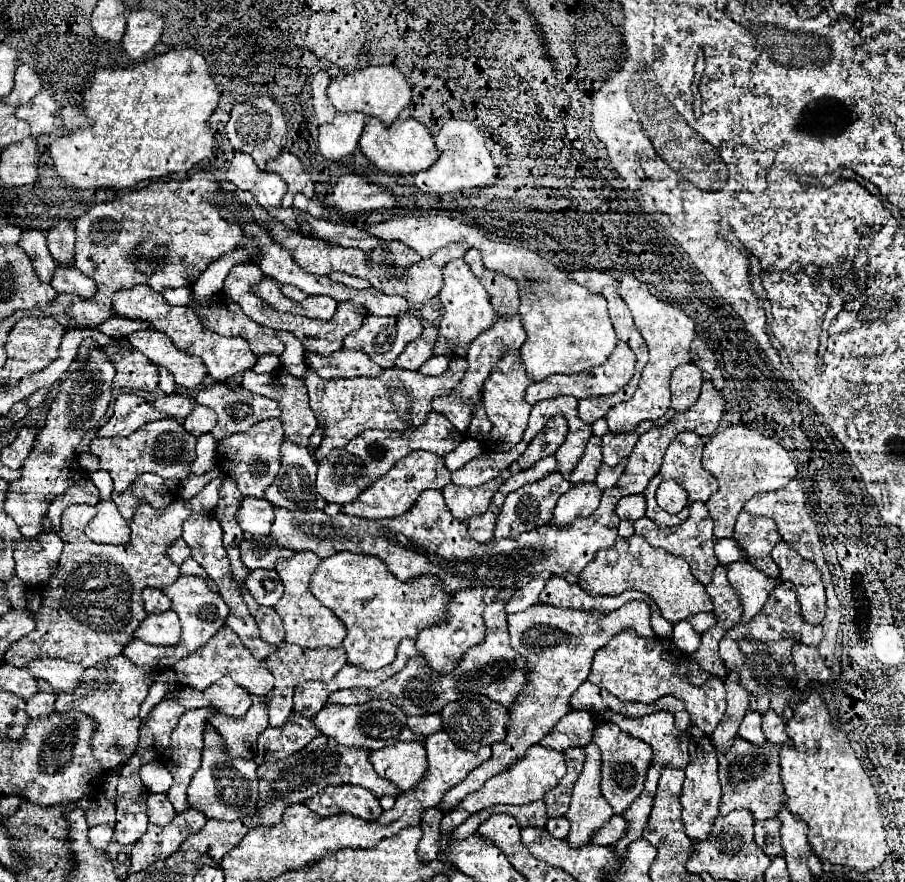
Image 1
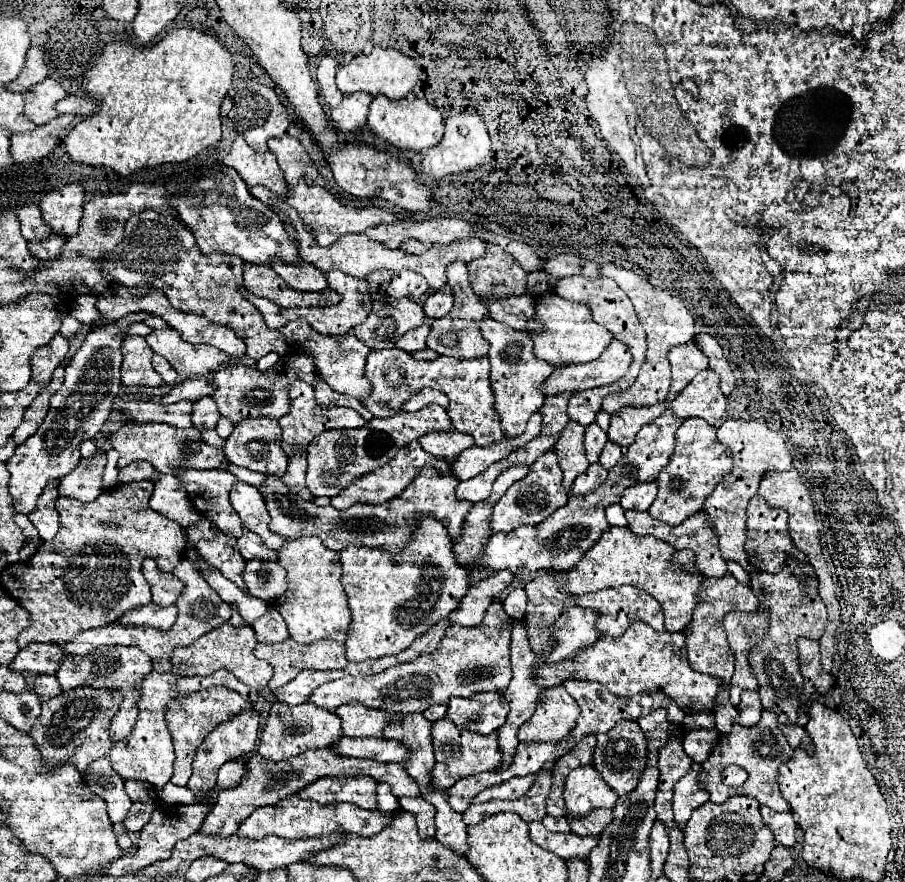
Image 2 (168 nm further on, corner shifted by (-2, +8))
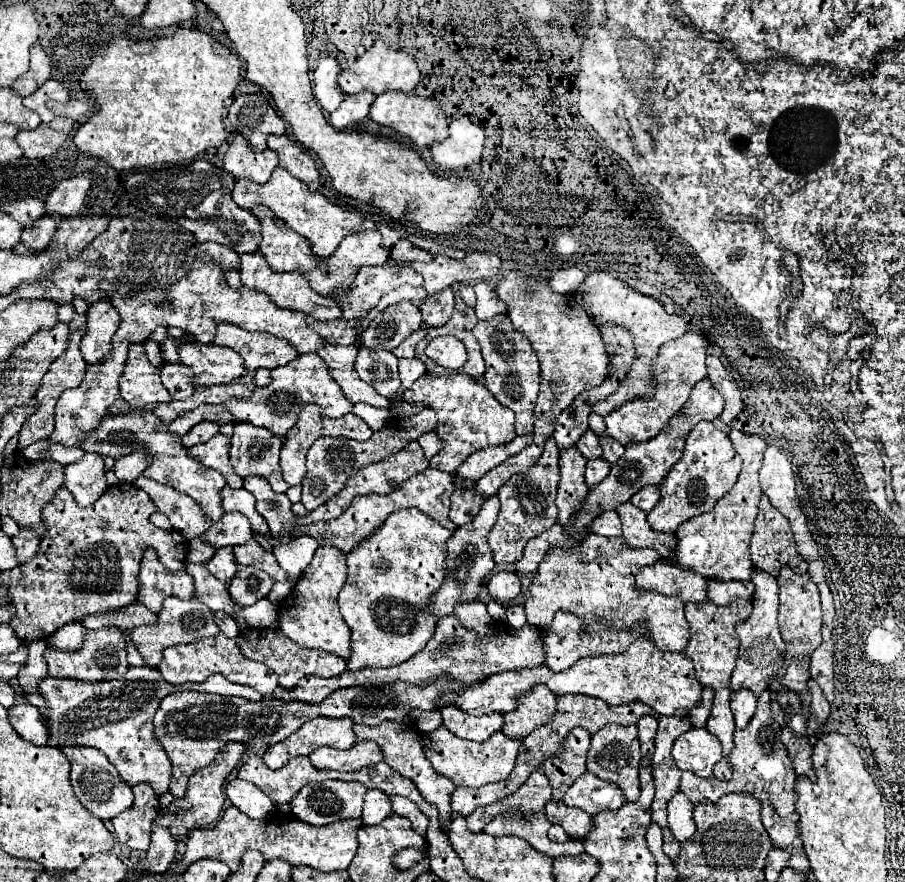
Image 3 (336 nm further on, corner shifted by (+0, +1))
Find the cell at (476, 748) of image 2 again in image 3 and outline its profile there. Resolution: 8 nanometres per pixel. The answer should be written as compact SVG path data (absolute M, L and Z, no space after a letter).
M439 726L435 732L423 734L421 738L423 738L423 752L425 752L427 760L433 764L435 772L453 780L455 786L475 786L475 788L505 780L515 766L517 748L521 746L521 740L507 738L503 732L495 732L489 740L485 740L481 744L467 742L463 738L457 738L443 726Z

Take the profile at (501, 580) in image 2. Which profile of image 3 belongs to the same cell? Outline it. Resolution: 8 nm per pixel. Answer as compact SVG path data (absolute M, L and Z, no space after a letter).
M501 570L501 572L491 576L487 590L489 590L490 597L495 601L499 603L511 602L519 594L521 582L519 582L519 576L515 572Z

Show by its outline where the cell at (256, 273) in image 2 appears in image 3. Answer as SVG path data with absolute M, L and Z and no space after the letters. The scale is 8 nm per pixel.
M257 250L257 252L251 252L251 254L241 254L241 282L249 288L255 288L259 292L267 292L267 296L279 304L281 308L289 308L289 310L299 310L307 316L313 316L315 320L333 320L333 318L339 318L341 312L339 312L339 306L335 304L333 298L329 296L321 296L317 294L315 290L311 290L309 286L309 280L307 276L303 276L301 272L275 272L265 256Z

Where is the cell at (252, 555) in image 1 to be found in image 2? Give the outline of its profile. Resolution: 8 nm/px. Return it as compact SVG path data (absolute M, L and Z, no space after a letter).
M243 533L243 537L239 537L239 541L237 541L237 547L239 547L239 553L245 561L249 561L249 559L271 559L271 561L275 561L277 559L275 551L265 547L261 543L261 539L253 533Z

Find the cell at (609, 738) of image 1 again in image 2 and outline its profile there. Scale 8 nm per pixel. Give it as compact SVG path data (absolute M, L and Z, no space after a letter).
M619 721L611 731L597 733L595 737L597 737L597 747L593 753L593 763L597 771L601 771L603 779L617 795L633 791L647 765L647 739L641 727L637 725L637 721Z

